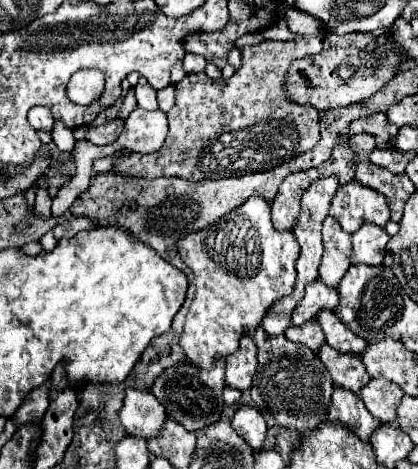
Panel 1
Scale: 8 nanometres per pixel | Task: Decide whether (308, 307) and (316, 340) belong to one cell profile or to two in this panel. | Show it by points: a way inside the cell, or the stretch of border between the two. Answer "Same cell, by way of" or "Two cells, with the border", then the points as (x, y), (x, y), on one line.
Two cells, with the border (292, 324), (294, 326), (299, 326), (303, 323), (306, 323), (307, 321), (310, 321), (311, 319), (317, 318)

